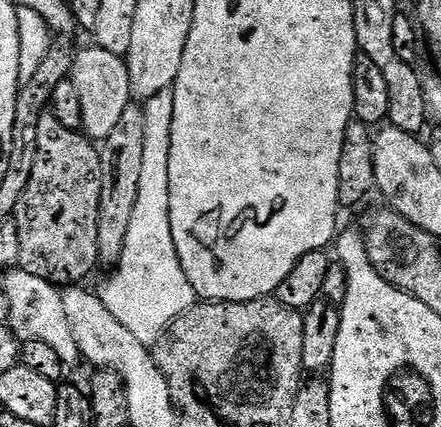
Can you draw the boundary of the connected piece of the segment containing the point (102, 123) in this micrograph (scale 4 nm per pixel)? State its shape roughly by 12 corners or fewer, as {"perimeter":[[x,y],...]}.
{"perimeter":[[77,49],[81,129],[111,135],[131,104],[124,57]]}

